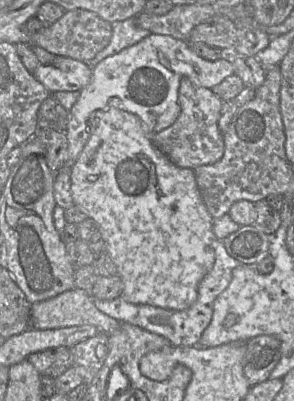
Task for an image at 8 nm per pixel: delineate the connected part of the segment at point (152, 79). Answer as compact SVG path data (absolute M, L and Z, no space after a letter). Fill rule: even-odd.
M151 34L107 57L92 67L90 83L80 91L78 100L69 111L64 167L72 168L107 108L119 107L135 114L144 123L147 133L155 135L171 126L180 114L178 96L182 77L187 77L196 86L211 89L234 73L231 54L216 61L205 60L192 50L188 41L167 35Z

